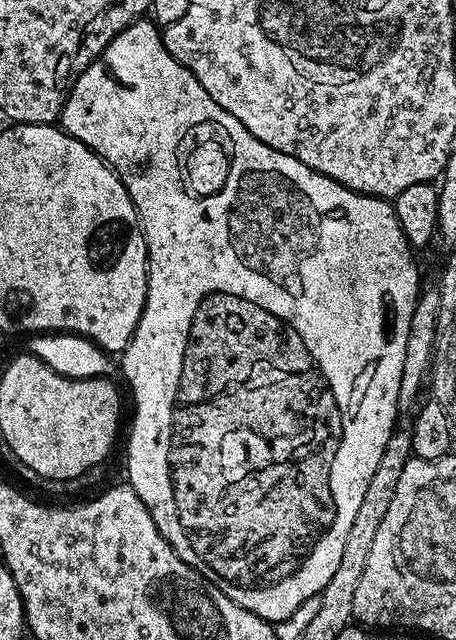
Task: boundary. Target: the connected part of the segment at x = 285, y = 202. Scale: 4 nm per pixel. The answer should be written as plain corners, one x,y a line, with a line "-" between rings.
139,18
125,30
121,30
111,41
109,46
89,65
89,67
79,75
77,82
67,95
67,101
63,107
61,117
61,127
63,131
77,138
83,145
96,152
107,167
115,171
119,181
125,186
129,198
135,207
135,213
139,216
139,224
143,228
143,237
147,247
147,297
141,318
137,322
135,332
131,335
131,340
121,353
123,359
123,372
127,375
127,380
131,383
131,392
135,395
135,421
131,424
131,437
127,440
127,480
126,483
145,502
157,530
173,546
173,550
191,568
197,568
204,574
211,572
210,579
219,587
220,590
237,606
257,614
260,618
268,622
278,622
289,618
301,602
309,598
318,596
323,591
324,586
333,578
337,571
337,565
341,562
341,554
345,551
345,538
349,534
349,526
353,526
353,518
357,515
357,509
361,507
361,502
365,498
365,490
369,486
369,478
373,478
373,473
377,471
377,462
381,462
381,454
385,454
385,446
389,438
396,431
395,419
401,415
399,407
399,391
401,390
401,362
405,362
405,342
409,338
409,322
413,318
415,303
419,301
421,285
419,285
419,268
415,265
413,249
407,243
405,234
395,217
394,207
386,199
377,196
364,196
361,192
355,192
352,188
346,188
344,184
338,184
336,180
331,180
328,176
313,171
309,166
302,164
297,158
289,154
281,154
265,142
253,138
233,114
229,114
217,102
213,102
211,95
197,82
197,78
169,50
163,45
163,37
160,29
156,27
150,19

